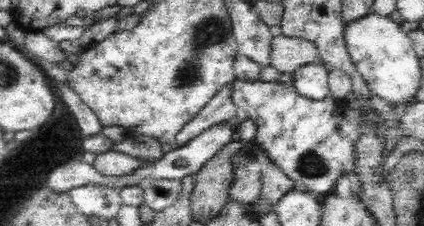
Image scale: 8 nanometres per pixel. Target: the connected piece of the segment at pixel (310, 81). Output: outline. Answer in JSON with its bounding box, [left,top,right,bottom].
[293,61,330,101]

